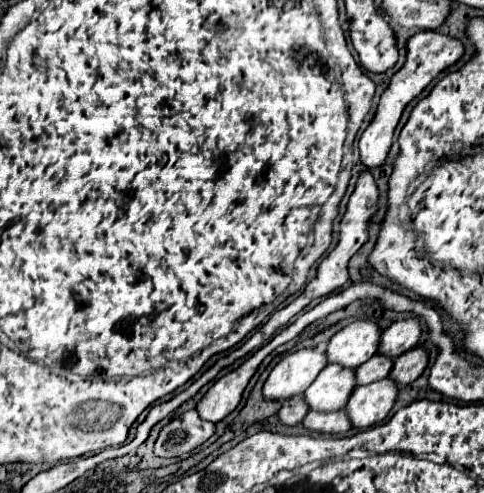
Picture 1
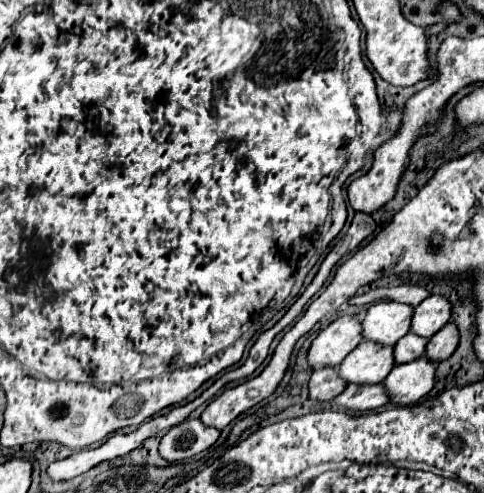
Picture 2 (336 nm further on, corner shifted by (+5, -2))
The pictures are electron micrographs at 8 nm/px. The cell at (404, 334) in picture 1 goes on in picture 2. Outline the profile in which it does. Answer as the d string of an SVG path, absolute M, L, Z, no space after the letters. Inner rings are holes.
M431 295L415 307L411 331L419 337L433 337L451 319L451 303L443 295Z

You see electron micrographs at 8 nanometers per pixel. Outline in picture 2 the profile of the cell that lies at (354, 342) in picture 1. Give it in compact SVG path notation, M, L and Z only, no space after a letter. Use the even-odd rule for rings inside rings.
M381 301L369 307L363 319L363 337L381 345L395 345L409 333L413 307L397 301Z

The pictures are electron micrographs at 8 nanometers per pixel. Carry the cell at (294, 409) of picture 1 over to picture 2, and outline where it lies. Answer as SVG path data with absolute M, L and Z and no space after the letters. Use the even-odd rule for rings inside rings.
M321 367L315 369L309 381L309 399L313 401L331 401L341 391L345 391L347 383L337 377L337 367Z

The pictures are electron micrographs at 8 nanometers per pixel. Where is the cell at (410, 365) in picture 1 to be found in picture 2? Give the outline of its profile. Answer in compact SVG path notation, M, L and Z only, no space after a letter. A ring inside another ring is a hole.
M447 323L443 329L439 329L431 339L429 339L429 345L427 345L427 357L429 359L437 359L443 361L447 357L453 355L453 351L457 349L457 343L459 343L459 331L455 327L455 323Z

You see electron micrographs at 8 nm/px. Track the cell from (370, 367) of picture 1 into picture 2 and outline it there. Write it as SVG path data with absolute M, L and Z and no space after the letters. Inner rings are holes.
M407 333L397 345L395 345L395 363L409 363L413 359L419 359L425 355L429 339L417 337L415 333Z

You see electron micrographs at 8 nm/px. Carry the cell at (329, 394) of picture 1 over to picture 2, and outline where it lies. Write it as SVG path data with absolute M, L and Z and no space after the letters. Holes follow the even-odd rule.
M363 341L349 353L339 365L339 375L347 383L381 383L393 369L393 347L381 347L381 343Z

